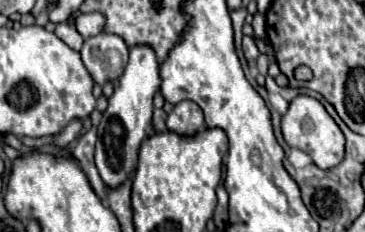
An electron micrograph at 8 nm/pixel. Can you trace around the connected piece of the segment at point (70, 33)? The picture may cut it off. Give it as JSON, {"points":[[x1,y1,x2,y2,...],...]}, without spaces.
{"points":[[58,23,58,25,56,25,56,35,58,35,64,43,68,43,72,49,76,49,76,51,82,47,84,37,82,37,74,27,70,27,70,25,66,25,66,23]]}

